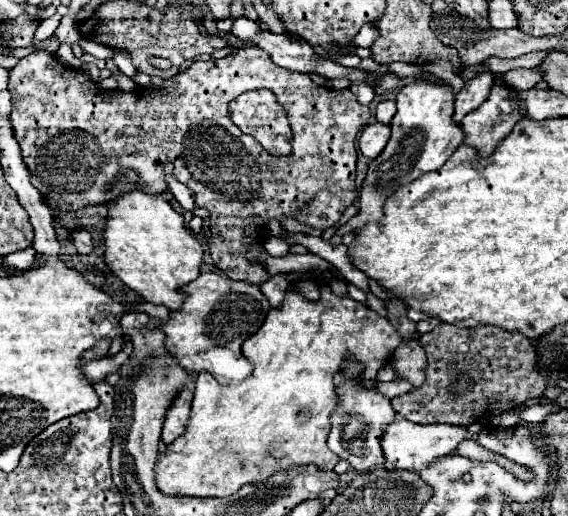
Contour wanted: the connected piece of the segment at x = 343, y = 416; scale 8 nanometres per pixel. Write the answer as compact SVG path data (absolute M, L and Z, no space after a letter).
M351 382L341 384L337 388L339 394L339 408L333 412L333 428L329 434L329 448L339 456L349 460L349 464L359 470L359 472L369 472L377 468L387 468L385 466L385 454L381 450L381 436L383 430L395 422L397 412L393 412L391 402L383 398L381 392L377 390L365 390L365 388L355 388Z

